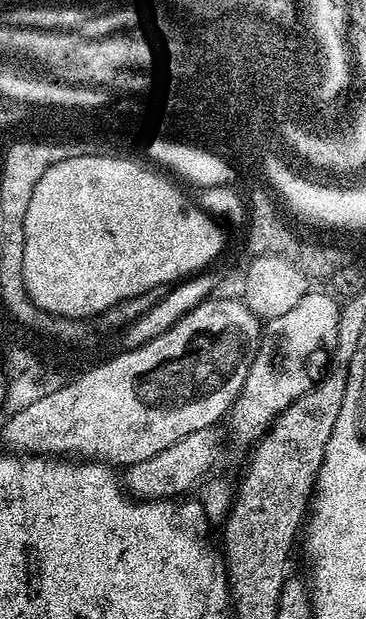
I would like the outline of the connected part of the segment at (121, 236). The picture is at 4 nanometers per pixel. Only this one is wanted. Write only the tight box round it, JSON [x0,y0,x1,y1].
[22,154,221,320]

